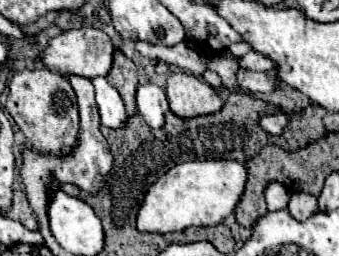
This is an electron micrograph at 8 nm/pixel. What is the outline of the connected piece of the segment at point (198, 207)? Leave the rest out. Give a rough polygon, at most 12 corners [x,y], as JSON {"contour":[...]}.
{"contour":[[182,161],[152,183],[136,227],[222,223],[244,193],[238,161]]}

